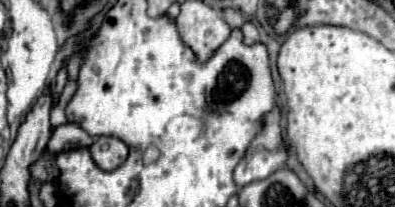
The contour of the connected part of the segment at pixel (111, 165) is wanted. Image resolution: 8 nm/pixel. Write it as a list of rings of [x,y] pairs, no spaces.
[[[107,135],[97,137],[95,143],[89,147],[89,151],[91,151],[91,157],[97,163],[97,167],[103,171],[117,169],[129,155],[129,149],[121,139],[107,137]]]

